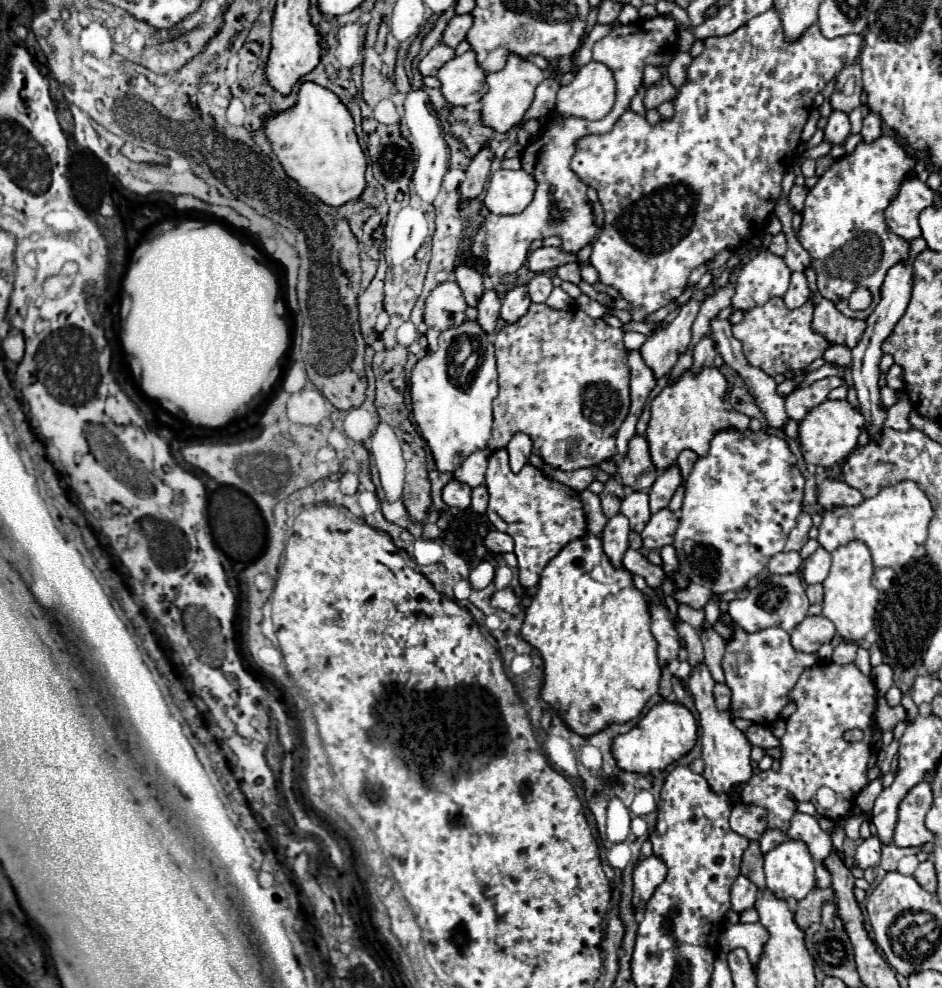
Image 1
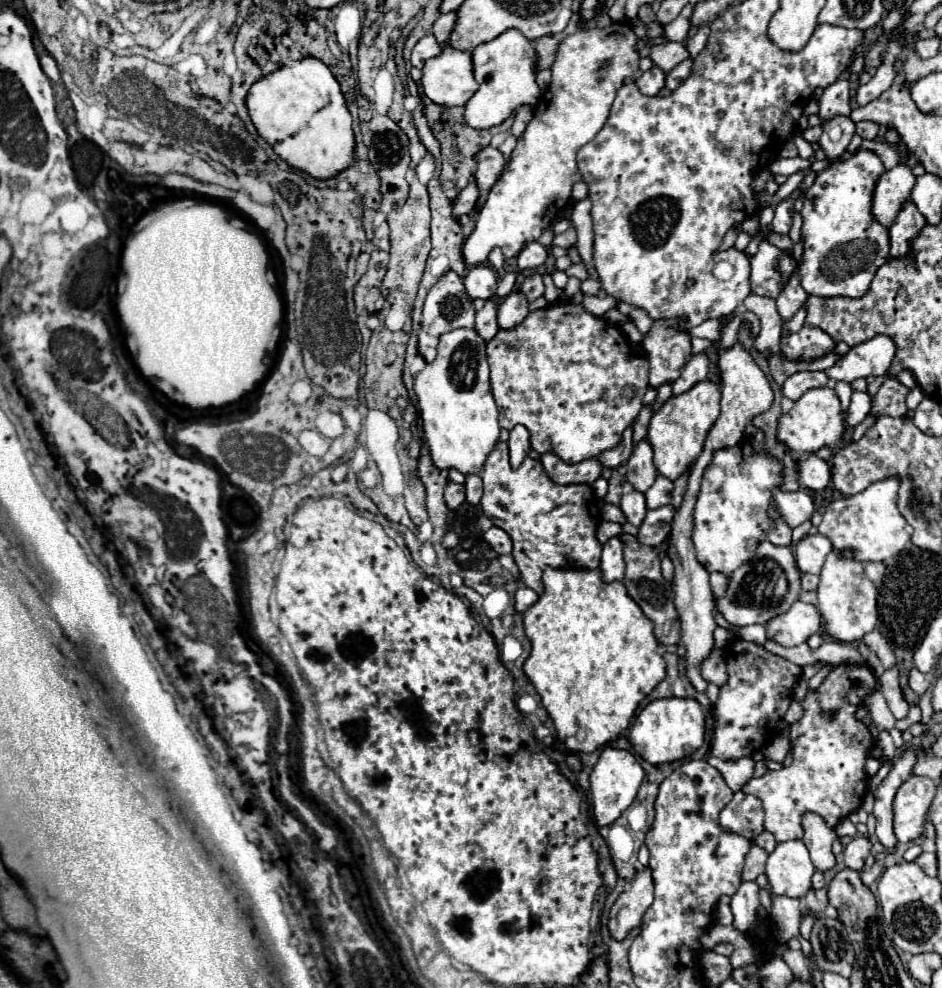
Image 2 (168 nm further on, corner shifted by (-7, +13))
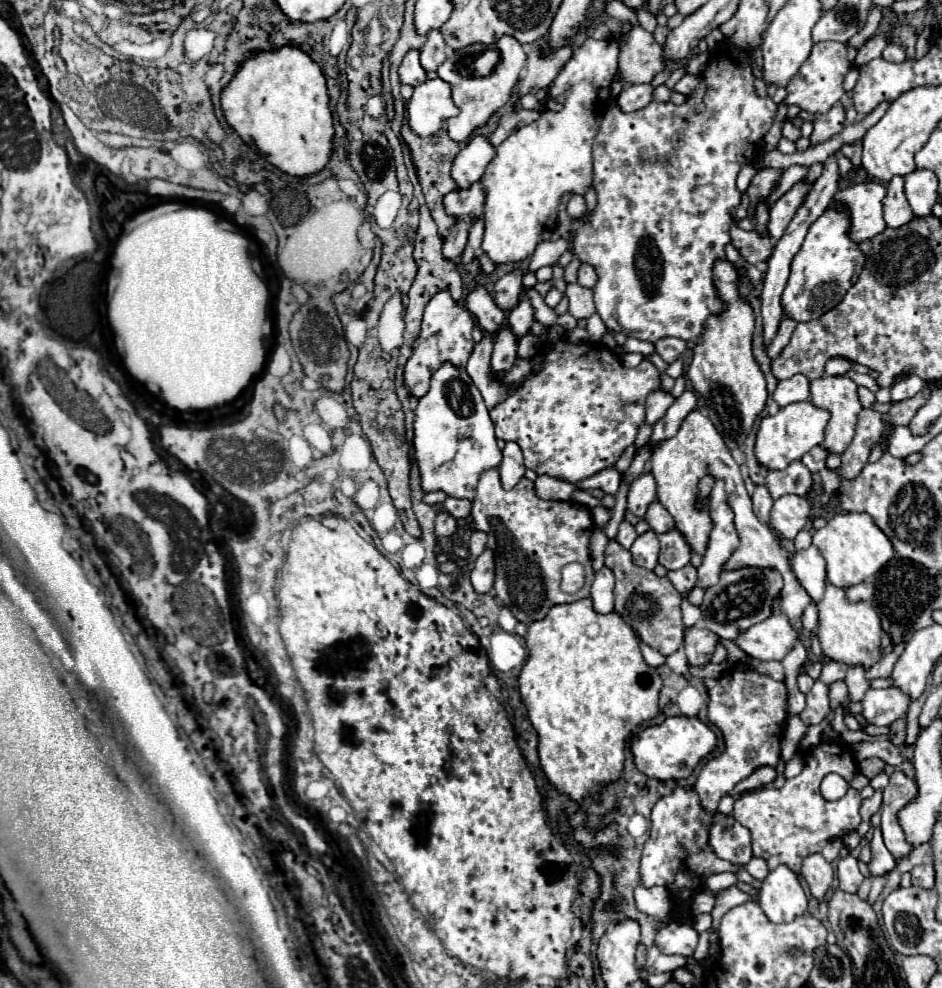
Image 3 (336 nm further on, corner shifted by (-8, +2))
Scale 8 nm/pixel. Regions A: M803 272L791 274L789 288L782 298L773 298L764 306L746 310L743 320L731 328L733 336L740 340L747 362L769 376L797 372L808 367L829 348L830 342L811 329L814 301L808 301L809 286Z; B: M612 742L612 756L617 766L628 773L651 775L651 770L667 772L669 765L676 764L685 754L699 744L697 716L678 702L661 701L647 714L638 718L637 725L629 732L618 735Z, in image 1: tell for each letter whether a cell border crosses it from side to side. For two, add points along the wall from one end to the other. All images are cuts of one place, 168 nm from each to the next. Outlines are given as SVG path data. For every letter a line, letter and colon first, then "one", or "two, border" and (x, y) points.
A: two, border (782, 299), (782, 302), (788, 309), (799, 307), (808, 301)
B: one

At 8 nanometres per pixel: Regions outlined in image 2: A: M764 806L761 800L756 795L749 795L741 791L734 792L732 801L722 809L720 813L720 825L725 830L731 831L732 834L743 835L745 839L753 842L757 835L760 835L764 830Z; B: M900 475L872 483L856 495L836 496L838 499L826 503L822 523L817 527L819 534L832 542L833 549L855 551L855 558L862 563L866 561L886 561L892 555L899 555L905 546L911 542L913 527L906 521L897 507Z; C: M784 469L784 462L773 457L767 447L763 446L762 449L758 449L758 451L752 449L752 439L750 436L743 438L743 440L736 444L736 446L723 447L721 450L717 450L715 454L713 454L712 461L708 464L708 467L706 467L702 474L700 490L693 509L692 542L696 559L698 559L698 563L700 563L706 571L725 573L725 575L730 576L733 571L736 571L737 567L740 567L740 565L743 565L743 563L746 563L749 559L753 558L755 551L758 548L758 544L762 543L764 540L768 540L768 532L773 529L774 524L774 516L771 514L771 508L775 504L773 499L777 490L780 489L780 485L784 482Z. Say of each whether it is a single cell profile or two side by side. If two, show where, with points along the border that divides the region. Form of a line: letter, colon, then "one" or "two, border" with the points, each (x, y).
A: one
B: one
C: one

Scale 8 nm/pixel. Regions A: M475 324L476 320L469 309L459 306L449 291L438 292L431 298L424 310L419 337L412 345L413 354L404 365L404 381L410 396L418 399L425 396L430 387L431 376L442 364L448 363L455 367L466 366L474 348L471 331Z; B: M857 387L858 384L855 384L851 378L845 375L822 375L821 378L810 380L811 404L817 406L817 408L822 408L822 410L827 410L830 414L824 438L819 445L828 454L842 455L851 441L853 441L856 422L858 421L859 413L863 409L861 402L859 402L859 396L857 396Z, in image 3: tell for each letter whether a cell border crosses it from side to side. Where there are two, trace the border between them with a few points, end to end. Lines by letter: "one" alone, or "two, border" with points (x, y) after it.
A: one
B: one

